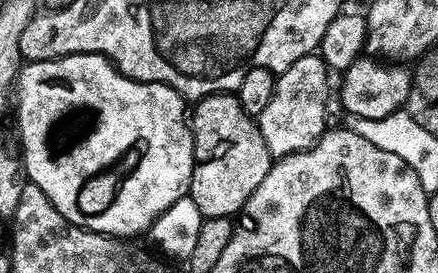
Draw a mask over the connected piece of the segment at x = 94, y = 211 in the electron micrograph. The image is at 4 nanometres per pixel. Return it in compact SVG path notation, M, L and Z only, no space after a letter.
M77 53L67 57L57 57L51 61L32 61L23 64L16 82L16 105L18 101L18 133L22 136L20 160L24 166L29 184L40 187L44 195L72 223L97 233L107 233L110 237L123 239L137 238L137 233L145 234L151 223L156 220L176 199L187 196L190 192L190 180L194 170L194 130L188 120L188 105L178 90L165 83L151 81L133 81L106 57L98 53Z

